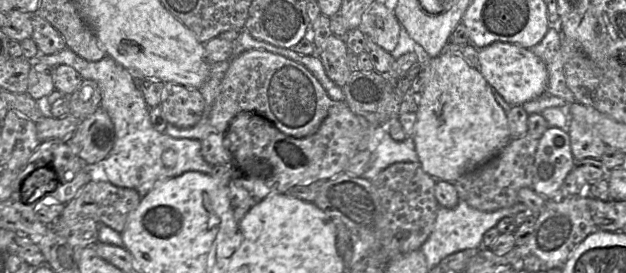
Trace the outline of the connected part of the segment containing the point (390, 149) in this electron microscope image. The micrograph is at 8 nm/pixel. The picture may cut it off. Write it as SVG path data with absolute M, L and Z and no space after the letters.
M388 131L380 132L376 139L376 149L372 153L372 165L362 175L362 178L372 181L381 171L398 162L419 162L415 143L412 137L397 142Z

